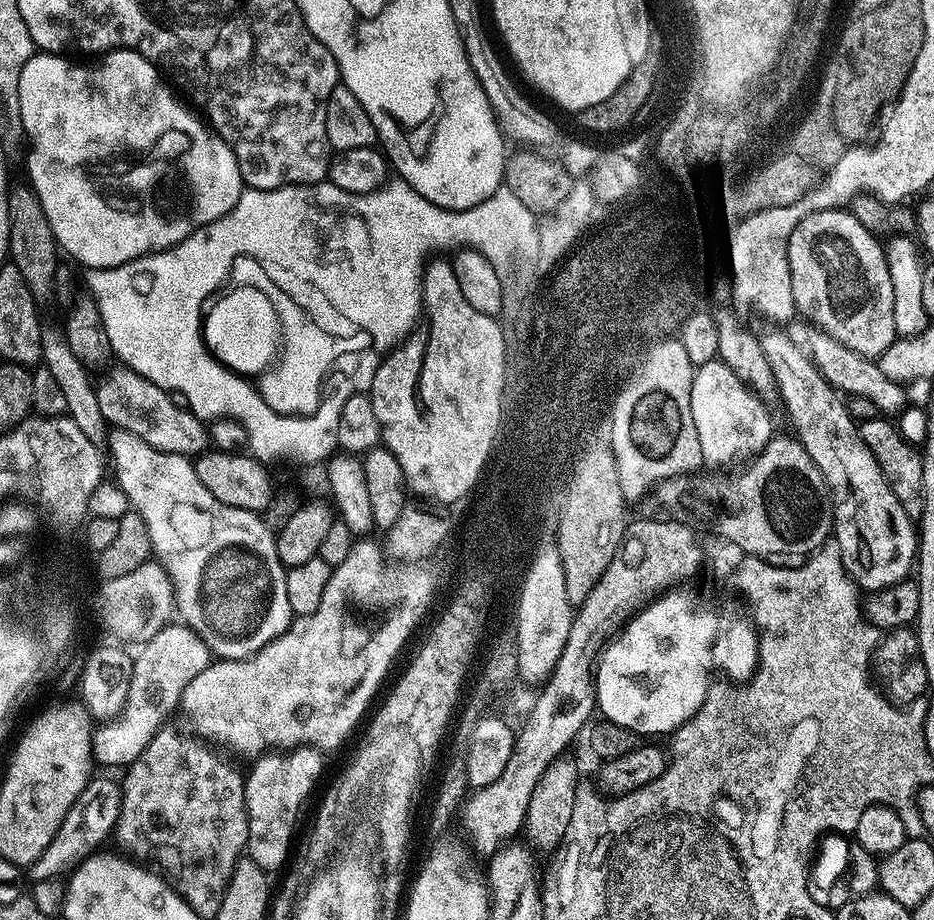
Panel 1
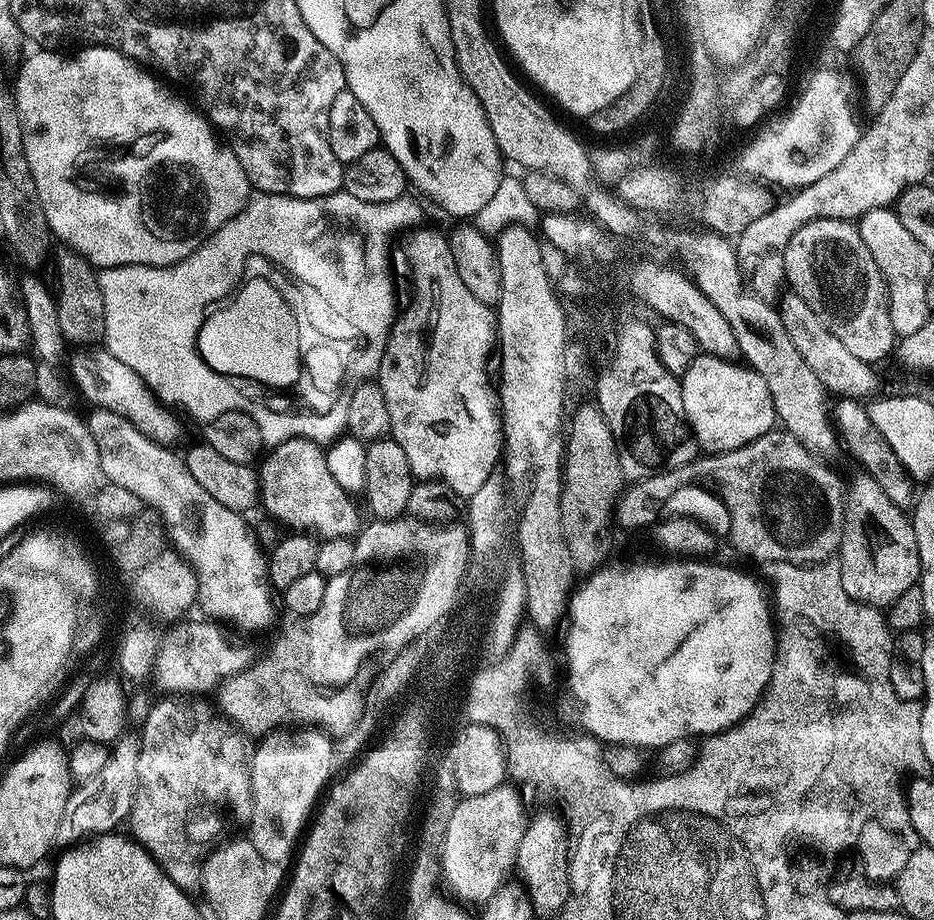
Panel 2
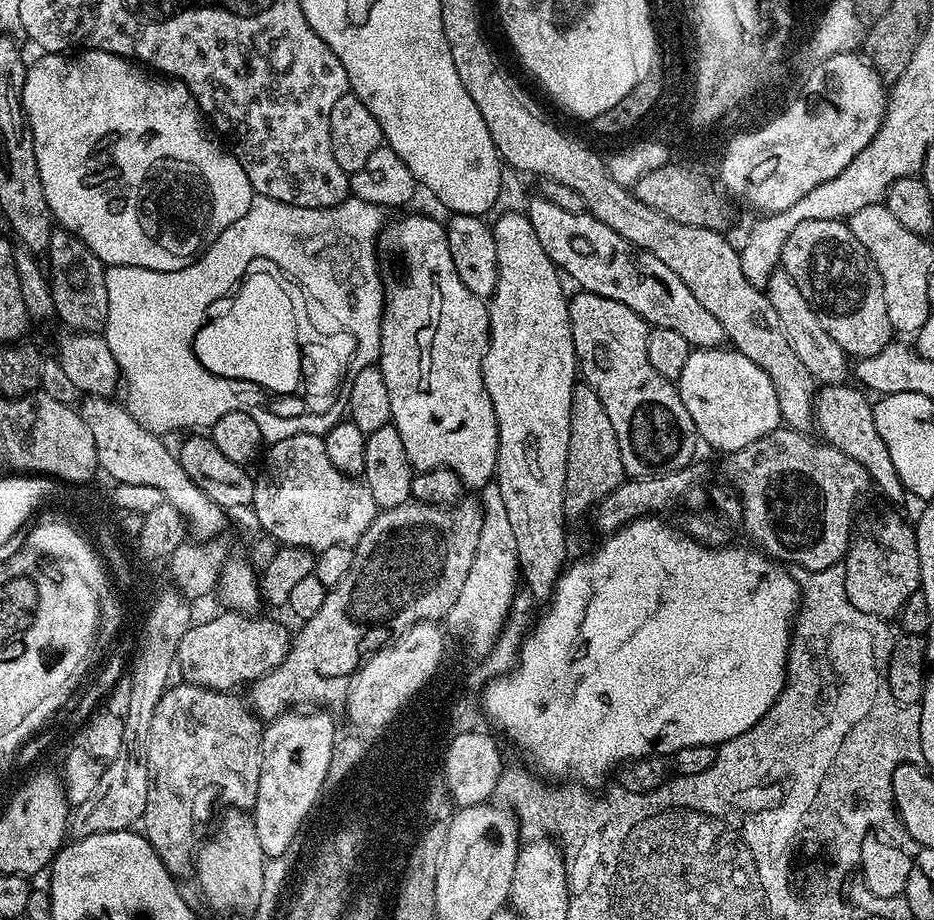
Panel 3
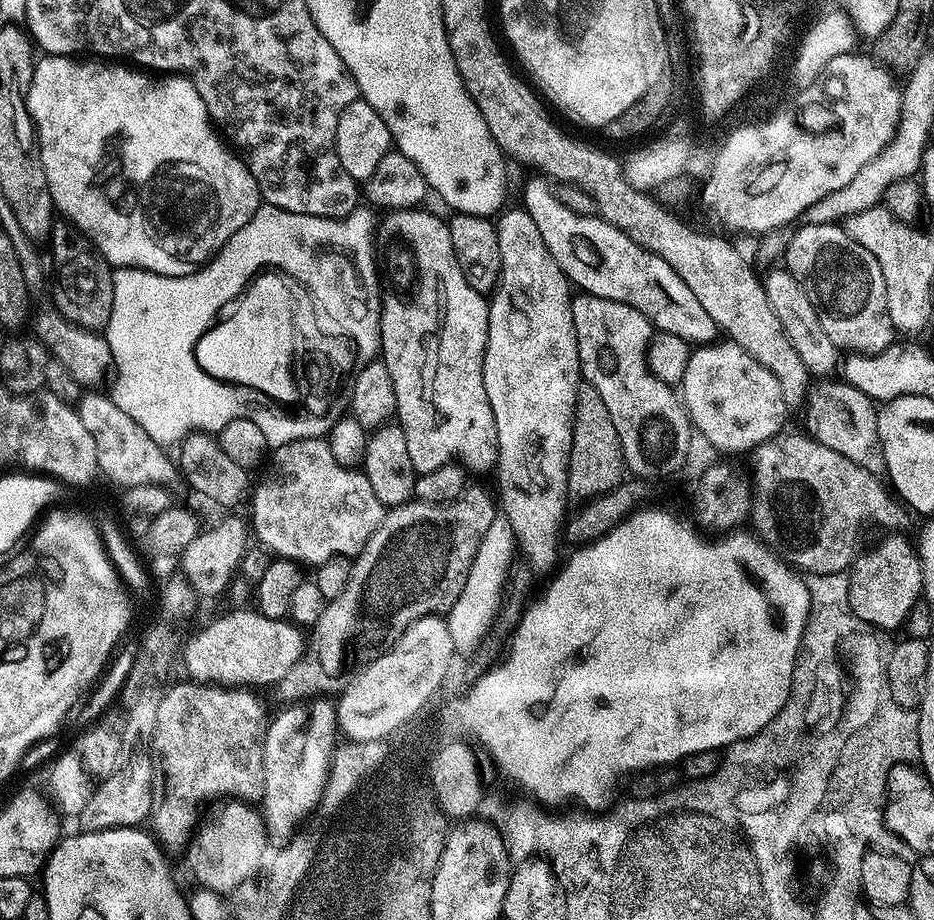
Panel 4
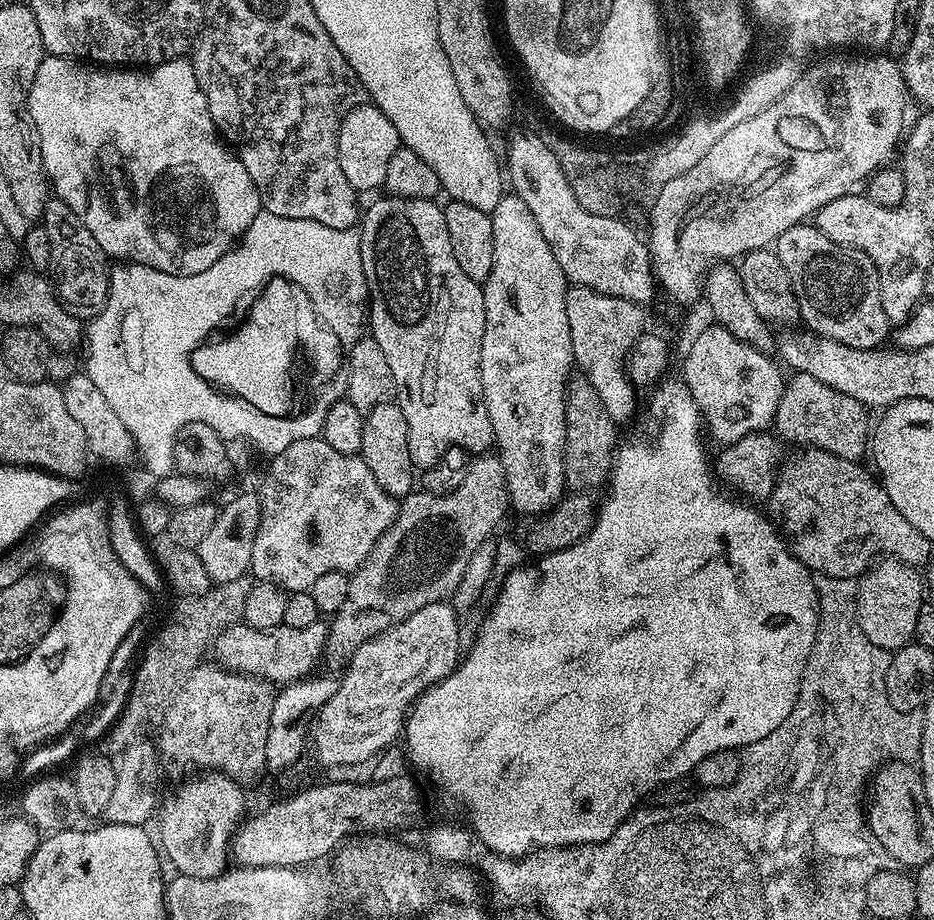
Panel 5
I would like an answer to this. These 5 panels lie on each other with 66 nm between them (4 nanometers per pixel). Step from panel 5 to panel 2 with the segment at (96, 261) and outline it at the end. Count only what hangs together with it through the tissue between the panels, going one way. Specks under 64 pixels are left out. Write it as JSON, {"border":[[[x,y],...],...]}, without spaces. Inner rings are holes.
{"border":[[[67,246],[57,247],[54,252],[54,260],[55,256],[56,284],[54,283],[54,288],[58,306],[58,323],[62,326],[64,339],[69,345],[99,345],[104,339],[106,330],[106,306],[102,302],[102,290],[97,269],[85,256]]]}

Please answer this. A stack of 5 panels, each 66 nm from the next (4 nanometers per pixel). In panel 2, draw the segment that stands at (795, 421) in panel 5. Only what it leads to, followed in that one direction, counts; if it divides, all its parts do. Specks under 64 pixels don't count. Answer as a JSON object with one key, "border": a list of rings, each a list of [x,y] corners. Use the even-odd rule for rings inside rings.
{"border":[[[840,398],[835,402],[837,404],[834,404],[834,424],[838,429],[838,436],[843,447],[845,444],[849,448],[851,454],[864,466],[863,471],[872,476],[874,482],[878,482],[878,486],[888,489],[888,497],[899,508],[911,509],[918,492],[917,485],[904,463],[898,458],[898,454],[894,454],[894,446],[890,446],[890,442],[882,438],[878,426],[870,422],[867,407],[861,401],[851,398]]]}

